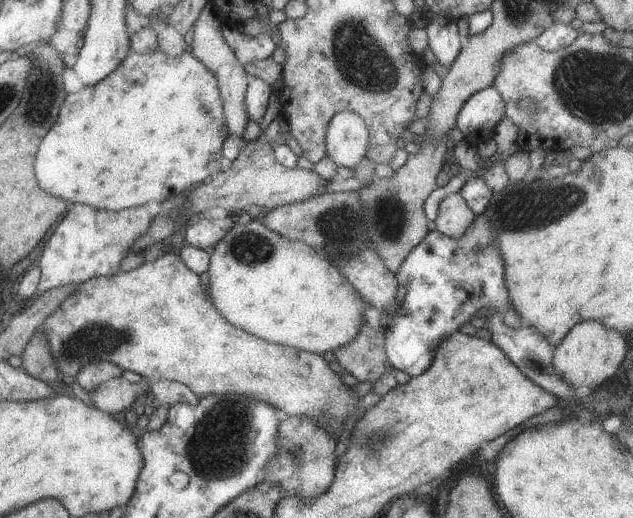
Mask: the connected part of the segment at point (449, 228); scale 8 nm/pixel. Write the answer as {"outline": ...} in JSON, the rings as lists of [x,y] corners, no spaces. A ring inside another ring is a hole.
{"outline":[[[458,192],[449,194],[439,202],[434,224],[436,231],[449,238],[460,238],[473,224],[476,215]]]}

